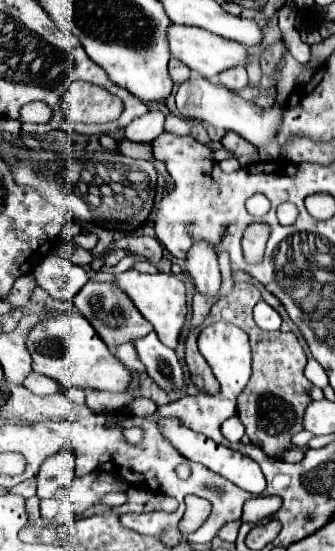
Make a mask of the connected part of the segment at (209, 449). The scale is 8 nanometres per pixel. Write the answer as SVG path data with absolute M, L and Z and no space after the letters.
M160 418L158 420L158 428L160 432L164 434L166 440L170 440L174 444L174 448L186 456L188 460L192 462L200 462L204 464L206 468L210 468L212 472L228 478L230 482L234 482L236 486L242 486L246 492L252 492L252 494L262 494L266 490L266 478L262 476L262 470L260 466L250 460L248 456L242 456L240 452L234 452L226 446L220 444L214 444L211 439L205 437L204 435L196 432L192 432L190 428L186 428L178 418Z

